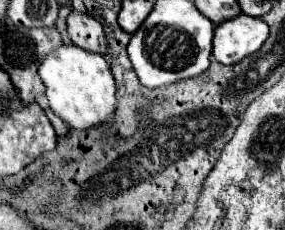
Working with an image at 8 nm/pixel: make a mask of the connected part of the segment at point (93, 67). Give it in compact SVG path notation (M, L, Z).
M61 43L39 65L39 77L47 87L49 107L73 129L87 129L107 121L115 111L115 81L103 55L79 49L73 43Z

